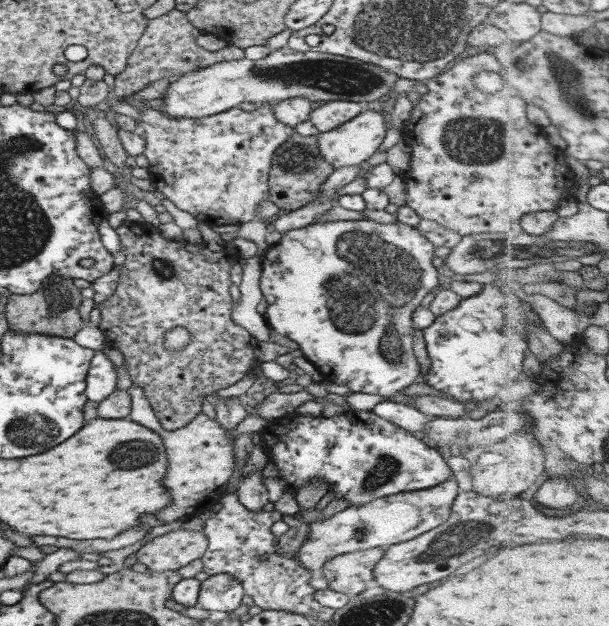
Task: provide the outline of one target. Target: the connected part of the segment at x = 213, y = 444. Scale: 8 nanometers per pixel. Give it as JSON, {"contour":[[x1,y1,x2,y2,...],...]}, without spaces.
{"contour":[[131,385,128,393,132,399,132,410,127,419,148,427,163,438,167,454,167,471,165,472,163,484,166,491,170,493,172,500,170,504,156,513,157,519,163,523,169,523,190,516,197,516,215,505,224,492,226,482,233,473,236,462,234,461,234,441,240,433,259,432,271,421,259,416,247,414,240,424,232,429,232,436,218,424,216,419,211,419,201,411,185,427,166,430,157,419,150,401,139,385]]}

